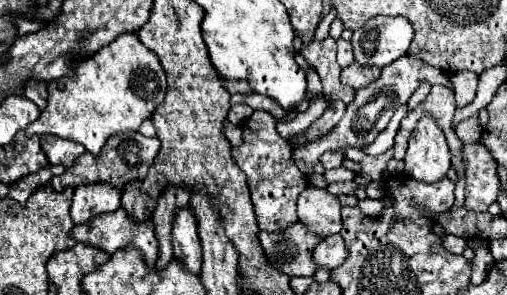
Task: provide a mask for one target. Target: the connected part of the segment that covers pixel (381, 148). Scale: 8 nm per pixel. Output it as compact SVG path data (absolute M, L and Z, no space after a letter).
M407 104L399 106L395 110L385 131L383 131L383 133L379 133L379 137L377 137L369 147L365 147L365 153L367 153L367 155L375 155L375 157L379 157L379 155L383 155L387 149L391 149L391 147L393 147L393 137L395 137L397 129L400 127L401 120L407 114Z

